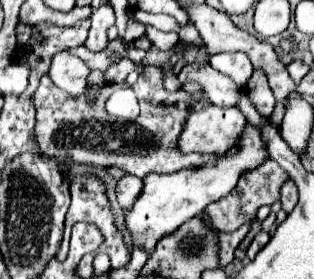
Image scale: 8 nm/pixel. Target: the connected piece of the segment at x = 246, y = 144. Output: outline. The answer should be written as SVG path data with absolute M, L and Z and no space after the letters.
M248 125L244 129L244 135L240 137L238 145L240 145L238 155L224 157L214 165L182 169L172 175L148 173L148 177L144 177L144 189L142 189L140 197L134 201L132 209L128 209L124 213L124 229L130 233L134 247L144 249L148 255L152 255L156 243L164 235L176 231L182 223L200 215L206 205L222 199L228 191L232 191L236 187L236 181L244 171L258 167L260 161L264 161L268 157L266 145L260 141L260 133L252 125Z

